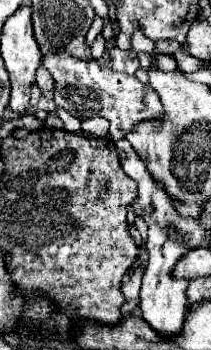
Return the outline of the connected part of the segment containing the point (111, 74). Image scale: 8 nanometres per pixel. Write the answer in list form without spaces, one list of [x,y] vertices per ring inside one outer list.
[[[47,53],[43,57],[43,67],[51,73],[51,77],[55,81],[55,89],[53,89],[55,105],[63,107],[77,119],[87,119],[87,117],[95,117],[95,115],[105,117],[111,123],[109,137],[113,141],[123,139],[125,135],[129,135],[135,129],[135,125],[139,125],[143,121],[159,123],[165,119],[163,105],[153,87],[143,85],[137,77],[117,73],[117,71],[97,63],[95,59],[83,61],[83,59],[75,59],[69,53]]]

